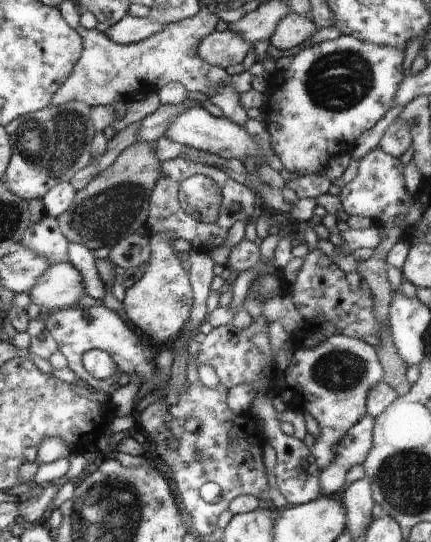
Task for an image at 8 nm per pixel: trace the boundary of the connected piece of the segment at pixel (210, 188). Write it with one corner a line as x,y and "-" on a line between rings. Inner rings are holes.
198,174
182,180
178,201
183,212
189,215
194,221
210,224
217,221
218,210
223,204
222,191
210,177

